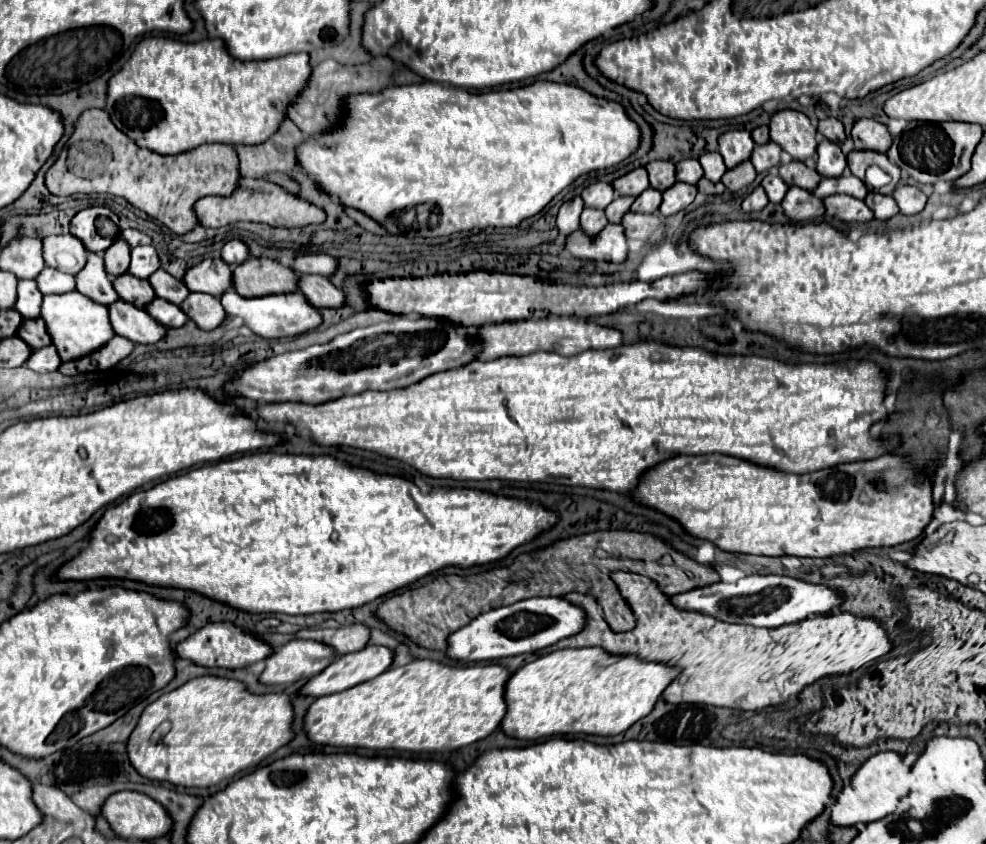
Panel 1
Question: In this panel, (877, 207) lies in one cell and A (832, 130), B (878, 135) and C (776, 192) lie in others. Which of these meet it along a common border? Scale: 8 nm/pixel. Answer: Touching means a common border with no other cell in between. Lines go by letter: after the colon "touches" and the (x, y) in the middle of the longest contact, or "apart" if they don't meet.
A: apart
B: apart
C: apart

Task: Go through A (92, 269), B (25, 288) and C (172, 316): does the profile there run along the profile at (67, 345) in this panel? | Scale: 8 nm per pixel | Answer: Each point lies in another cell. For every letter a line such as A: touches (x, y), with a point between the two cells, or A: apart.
A: touches (91, 298)
B: touches (41, 305)
C: apart

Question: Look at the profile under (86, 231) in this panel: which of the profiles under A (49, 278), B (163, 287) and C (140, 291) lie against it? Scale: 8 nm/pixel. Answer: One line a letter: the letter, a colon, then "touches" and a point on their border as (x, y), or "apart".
A: apart
B: apart
C: apart

